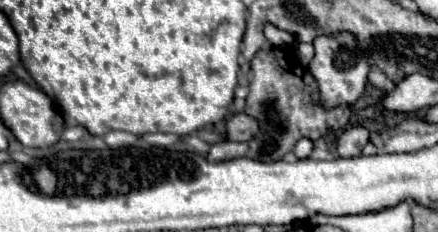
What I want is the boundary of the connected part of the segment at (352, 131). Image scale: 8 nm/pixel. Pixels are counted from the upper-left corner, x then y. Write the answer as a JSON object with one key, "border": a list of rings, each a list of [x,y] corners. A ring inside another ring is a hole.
{"border":[[[350,126],[338,138],[338,152],[344,158],[360,156],[360,152],[368,140],[370,140],[370,130],[362,128],[362,126]]]}

